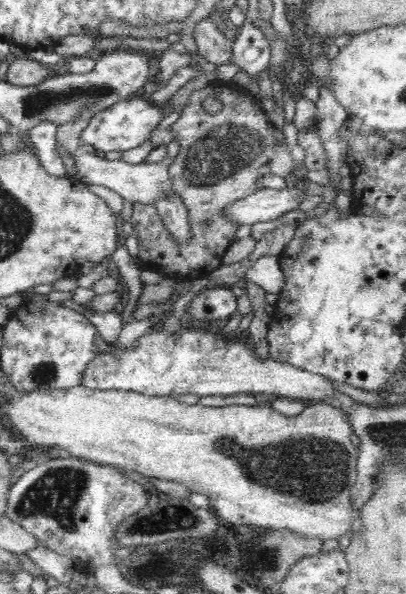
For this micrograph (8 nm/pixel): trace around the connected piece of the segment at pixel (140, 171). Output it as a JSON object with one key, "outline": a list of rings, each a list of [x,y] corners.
{"outline":[[[81,149],[75,155],[77,163],[77,178],[87,186],[104,186],[112,191],[119,193],[125,201],[130,203],[142,203],[142,205],[155,205],[158,200],[165,200],[178,194],[173,189],[173,181],[169,177],[170,158],[164,158],[155,164],[146,164],[144,162],[139,165],[131,165],[124,160],[110,161],[106,158],[94,155],[89,149]]]}

